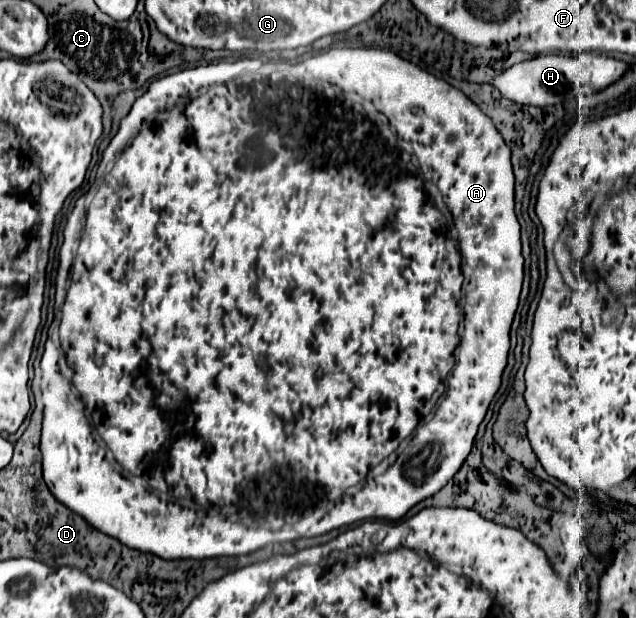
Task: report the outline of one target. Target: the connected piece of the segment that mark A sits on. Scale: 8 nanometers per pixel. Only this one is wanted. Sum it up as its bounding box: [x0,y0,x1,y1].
[39,47,523,559]

